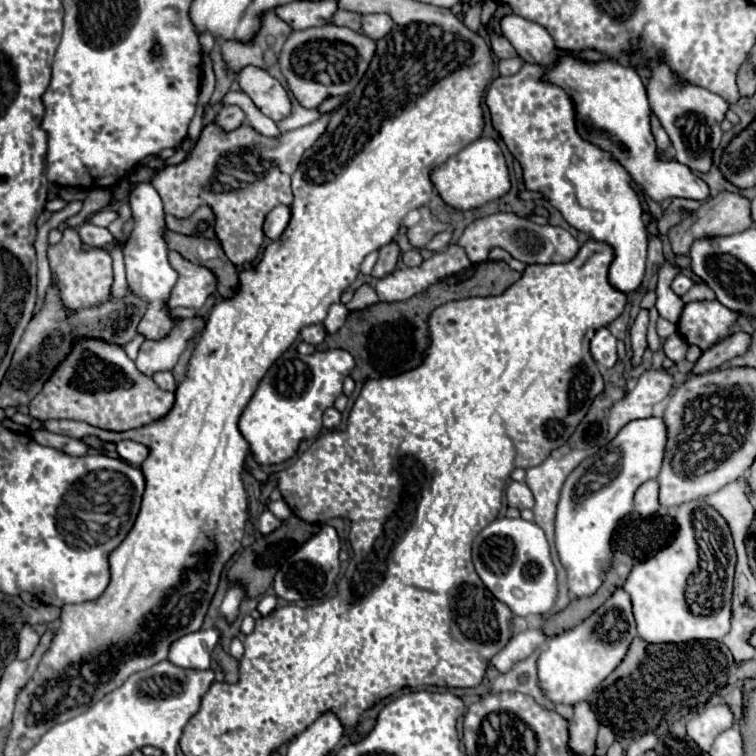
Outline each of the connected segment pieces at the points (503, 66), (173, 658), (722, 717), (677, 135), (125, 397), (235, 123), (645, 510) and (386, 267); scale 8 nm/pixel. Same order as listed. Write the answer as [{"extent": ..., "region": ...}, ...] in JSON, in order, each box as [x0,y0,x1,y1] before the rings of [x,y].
[{"extent":[500,56,524,74],"region":[[[516,56],[516,58],[508,58],[508,60],[502,60],[500,62],[500,70],[502,70],[502,74],[514,74],[514,72],[518,72],[520,68],[522,68],[522,64],[524,64],[524,60],[520,58],[520,56]]]},{"extent":[168,627,222,670],"region":[[[214,627],[182,636],[180,640],[172,642],[168,660],[180,668],[196,668],[196,670],[208,668],[210,654],[212,654],[221,634],[222,632]]]},{"extent":[686,704,734,752],"region":[[[718,704],[714,708],[706,708],[700,714],[694,714],[686,724],[686,734],[704,750],[710,752],[716,736],[728,728],[732,728],[734,718],[726,704]]]},{"extent":[646,62,728,172],"region":[[[658,62],[650,66],[652,76],[646,86],[650,106],[654,114],[660,118],[664,130],[668,132],[672,140],[672,148],[676,150],[676,160],[688,166],[690,170],[708,172],[712,164],[712,152],[718,148],[722,130],[720,122],[724,120],[724,114],[728,110],[728,102],[714,92],[708,92],[706,88],[700,88],[684,78],[680,78],[672,68],[668,68],[666,62]]]},{"extent":[28,340,174,432],"region":[[[82,340],[74,346],[70,356],[60,364],[28,408],[30,416],[40,422],[66,418],[82,420],[104,430],[124,432],[162,418],[172,408],[172,402],[174,392],[156,388],[156,382],[142,374],[120,346],[112,346],[102,340]]]},{"extent":[216,106,244,132],"region":[[[224,106],[218,114],[216,114],[218,126],[224,128],[226,132],[238,128],[244,122],[244,112],[240,106]]]},{"extent":[634,480,660,516],"region":[[[648,480],[636,490],[634,506],[640,516],[652,516],[658,512],[660,504],[658,504],[658,482],[656,480]]]},{"extent":[372,242,400,278],"region":[[[394,242],[382,246],[382,248],[380,248],[380,258],[378,258],[376,266],[374,266],[372,276],[374,276],[374,278],[382,278],[382,276],[390,274],[390,272],[396,268],[398,254],[400,254],[400,252],[398,252],[398,246],[396,246]]]}]

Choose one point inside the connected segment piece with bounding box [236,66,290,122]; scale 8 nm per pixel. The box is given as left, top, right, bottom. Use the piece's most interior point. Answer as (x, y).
(266, 92)

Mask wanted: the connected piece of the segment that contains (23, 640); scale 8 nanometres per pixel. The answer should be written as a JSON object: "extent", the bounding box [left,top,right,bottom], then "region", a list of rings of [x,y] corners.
{"extent":[18,624,38,658],"region":[[[24,624],[24,628],[20,630],[20,636],[18,636],[18,658],[28,658],[32,656],[32,650],[36,648],[38,644],[38,632],[34,630],[32,624]]]}

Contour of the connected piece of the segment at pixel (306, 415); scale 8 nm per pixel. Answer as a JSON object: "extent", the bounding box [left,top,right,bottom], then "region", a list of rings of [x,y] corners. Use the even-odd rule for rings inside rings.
{"extent":[238,348,354,466],"region":[[[294,348],[286,350],[272,366],[270,370],[264,374],[264,378],[260,380],[254,398],[250,398],[248,406],[244,408],[238,428],[242,432],[242,436],[246,438],[246,442],[250,444],[250,452],[252,458],[260,464],[260,466],[272,466],[272,464],[282,464],[286,460],[290,460],[298,448],[300,442],[304,438],[314,438],[322,432],[322,414],[334,406],[334,400],[342,394],[342,382],[346,376],[350,376],[354,368],[354,360],[346,350],[326,350],[326,352],[314,352],[314,354],[298,354]]]}

